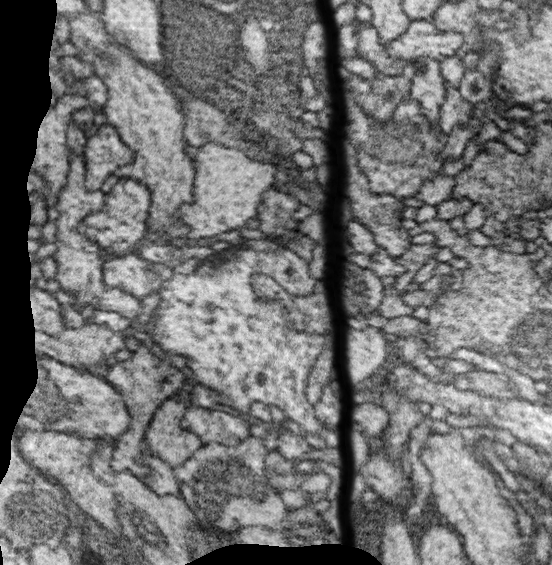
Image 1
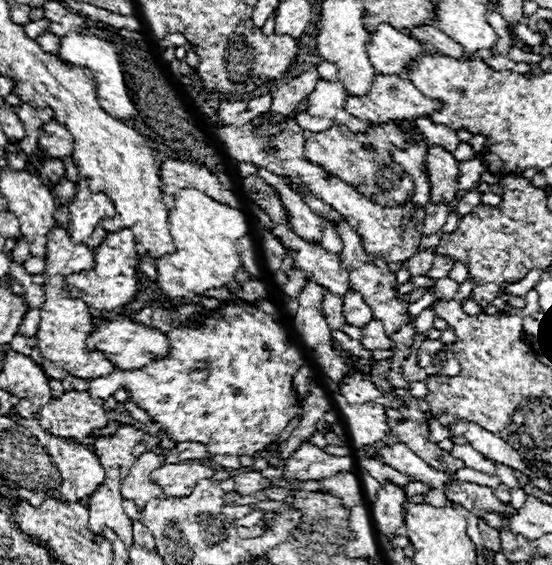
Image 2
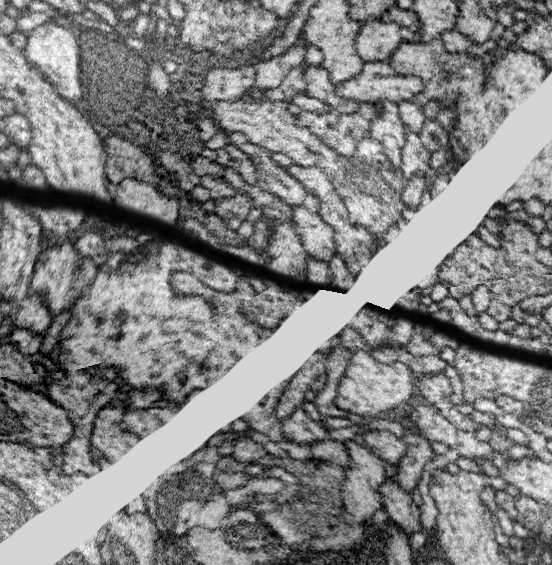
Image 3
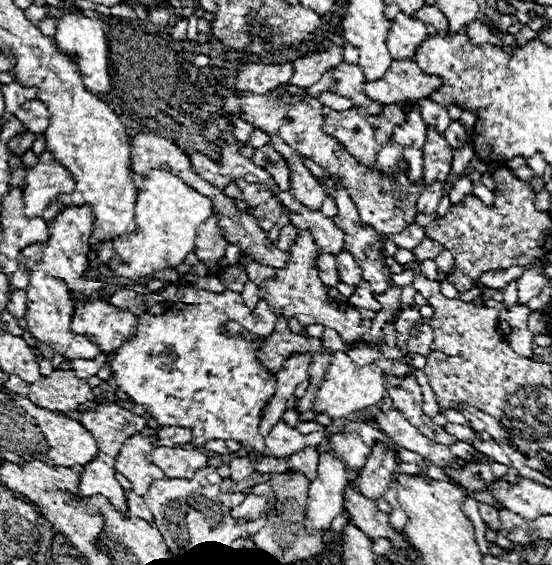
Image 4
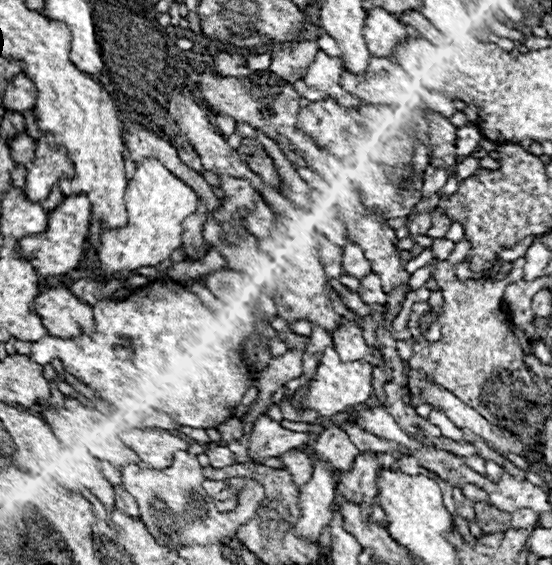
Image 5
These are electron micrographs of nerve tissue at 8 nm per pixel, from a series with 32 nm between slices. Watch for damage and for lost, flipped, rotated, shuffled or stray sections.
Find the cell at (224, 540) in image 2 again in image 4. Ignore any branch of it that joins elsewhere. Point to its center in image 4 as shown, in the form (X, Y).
(188, 513)

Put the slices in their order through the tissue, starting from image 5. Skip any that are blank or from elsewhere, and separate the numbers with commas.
5, 2, 4, 3, 1

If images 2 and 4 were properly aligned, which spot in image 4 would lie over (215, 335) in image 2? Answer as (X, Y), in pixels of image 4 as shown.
(180, 319)

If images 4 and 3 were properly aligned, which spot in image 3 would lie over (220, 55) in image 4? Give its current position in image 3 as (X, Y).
(186, 63)

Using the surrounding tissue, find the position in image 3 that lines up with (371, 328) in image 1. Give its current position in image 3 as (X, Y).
(398, 364)

